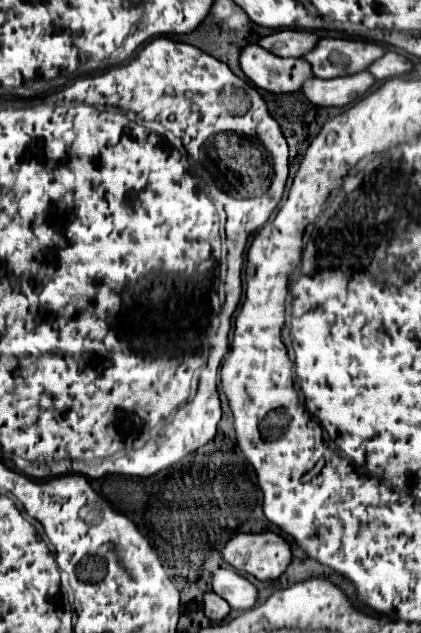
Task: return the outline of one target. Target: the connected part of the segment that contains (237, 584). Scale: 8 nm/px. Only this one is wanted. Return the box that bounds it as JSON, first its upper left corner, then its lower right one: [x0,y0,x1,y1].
[213,568,257,610]

